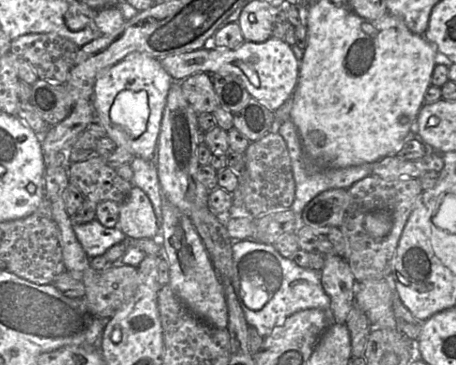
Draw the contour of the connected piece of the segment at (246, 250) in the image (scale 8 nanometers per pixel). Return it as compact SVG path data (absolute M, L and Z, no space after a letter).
M245 239L232 246L232 285L246 322L256 328L261 337L268 336L288 316L305 309L316 308L329 313L330 298L325 293L320 273L298 266L283 257L273 245Z

